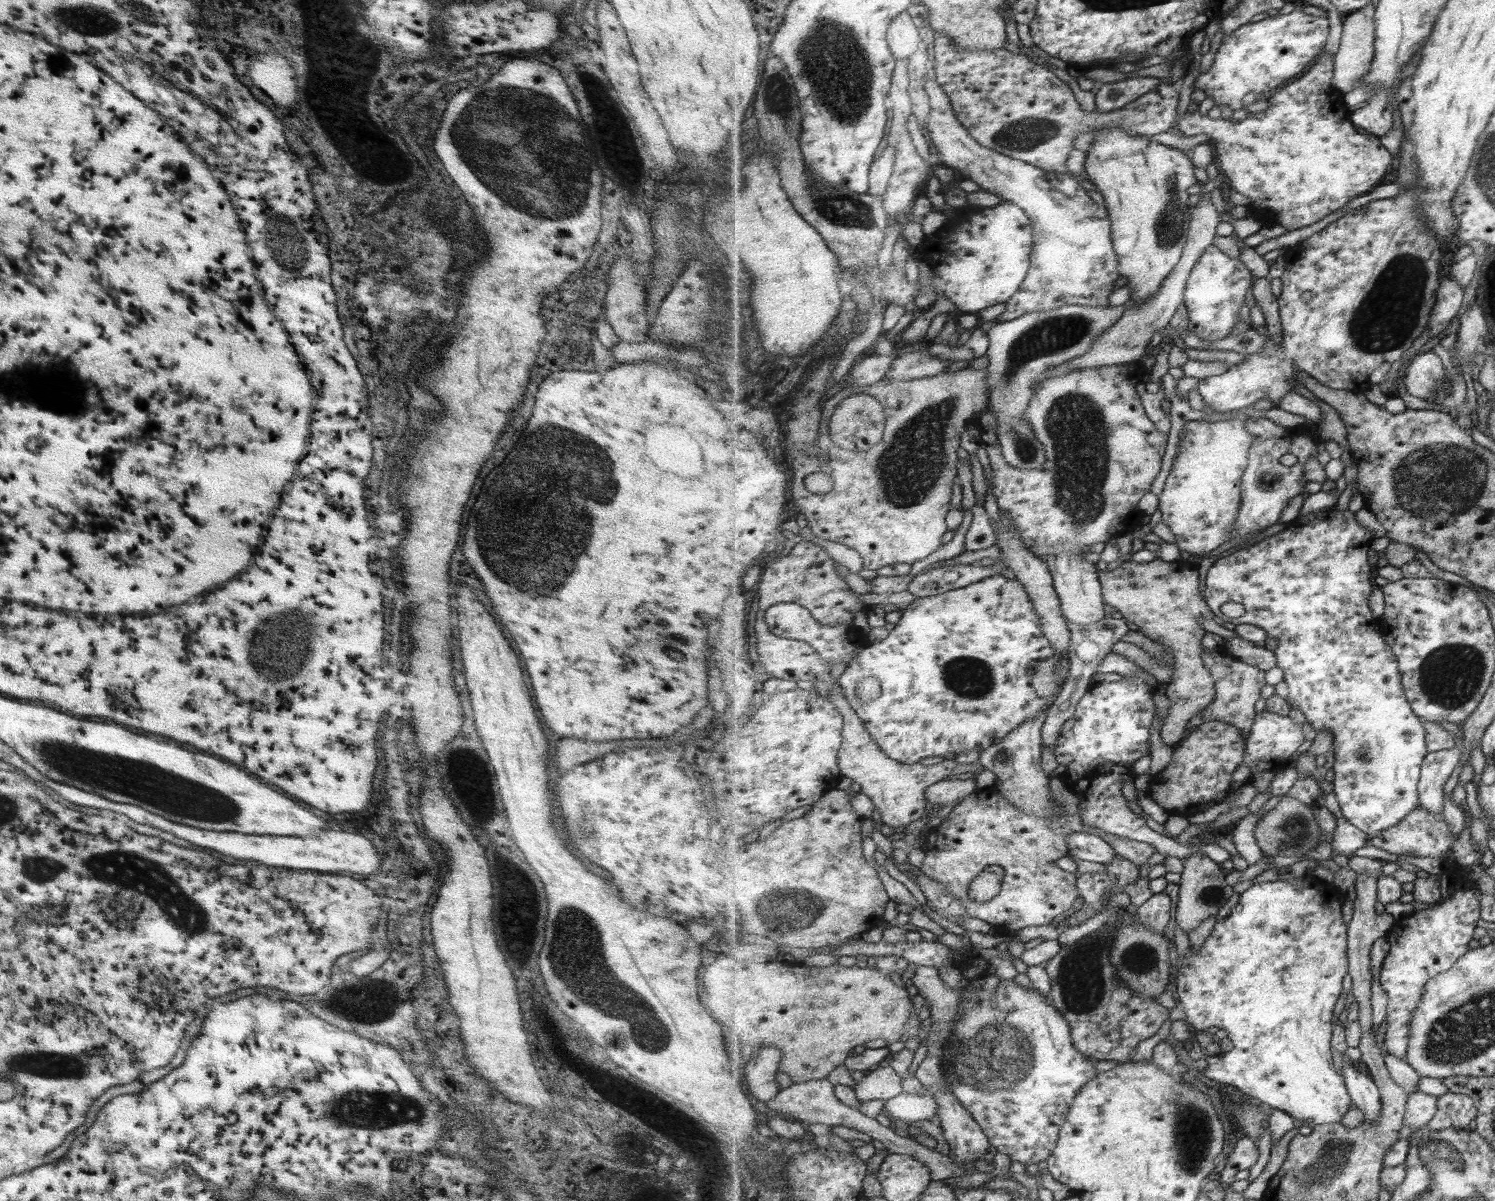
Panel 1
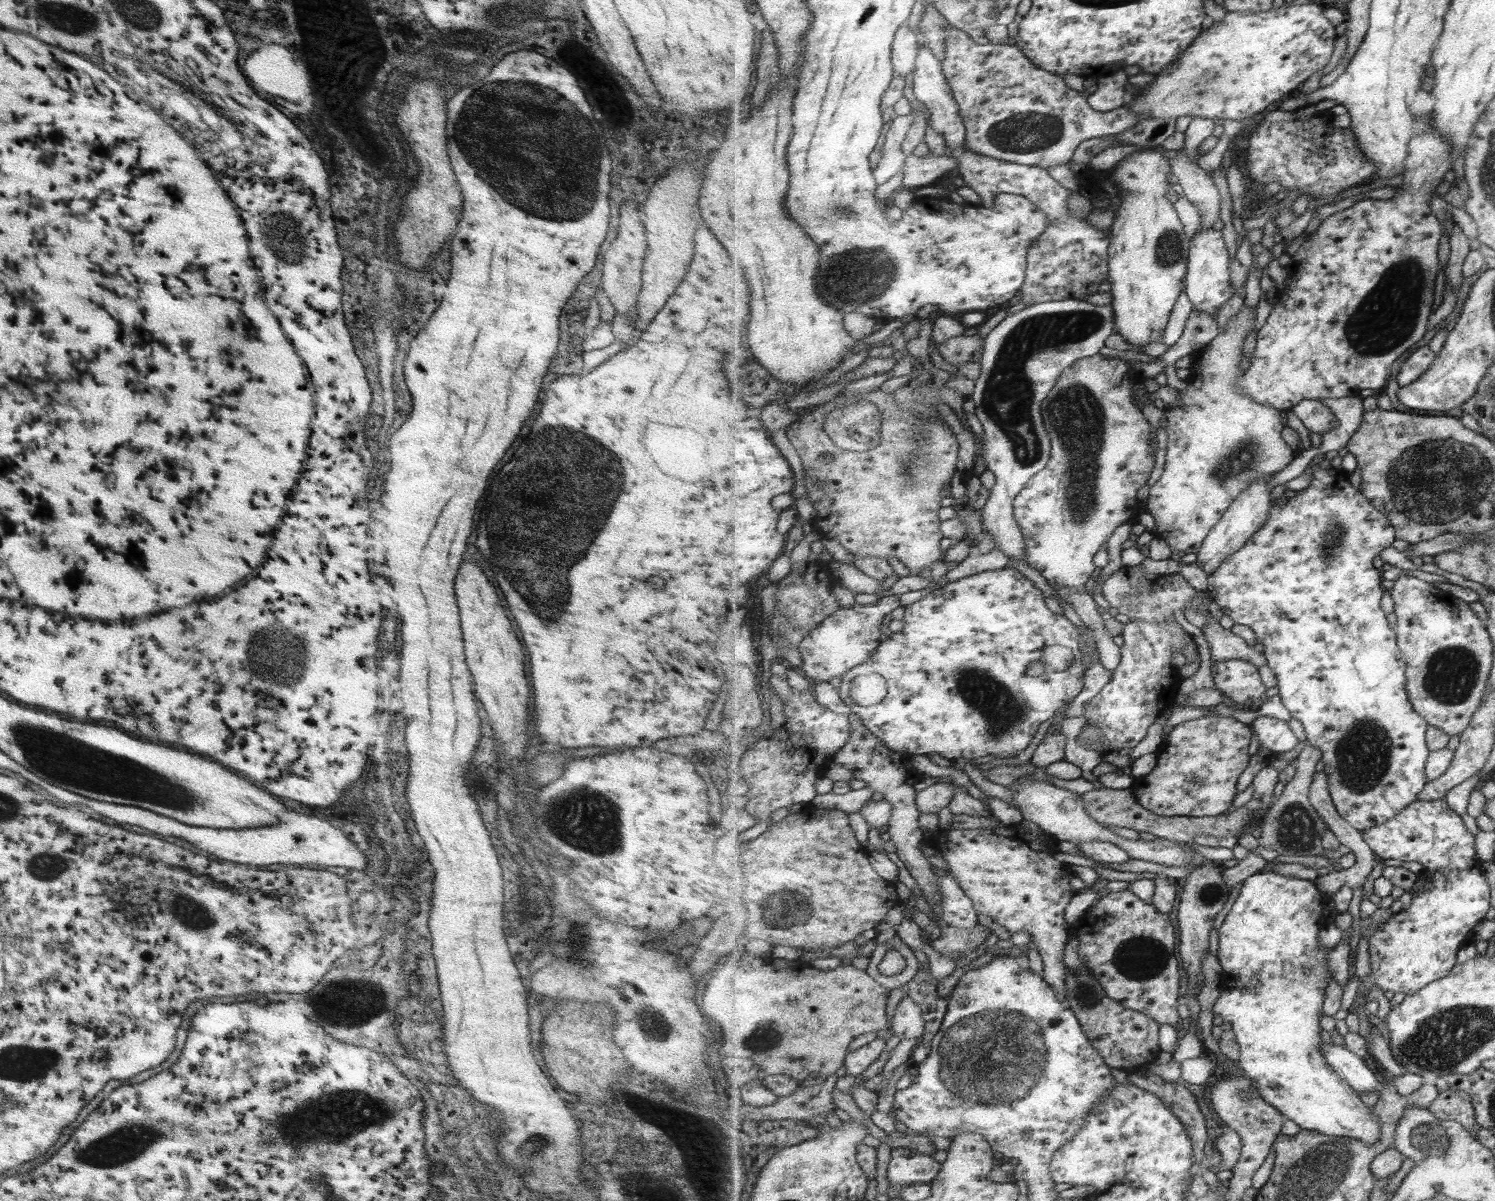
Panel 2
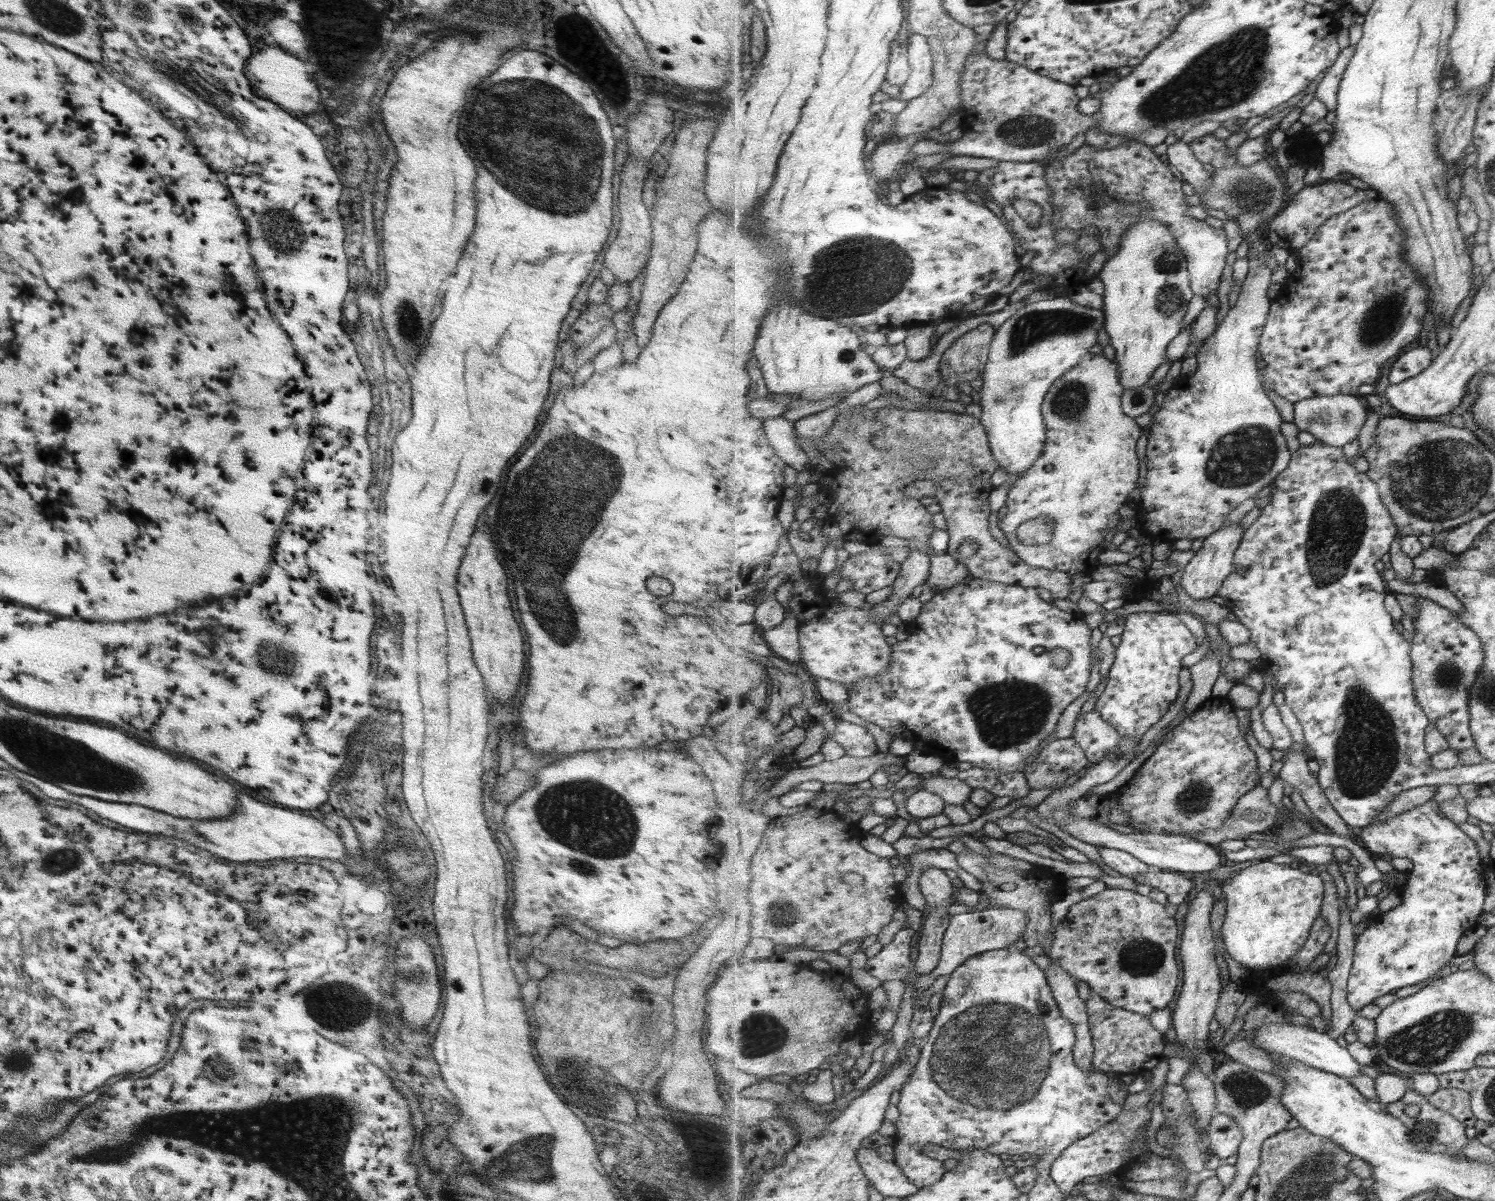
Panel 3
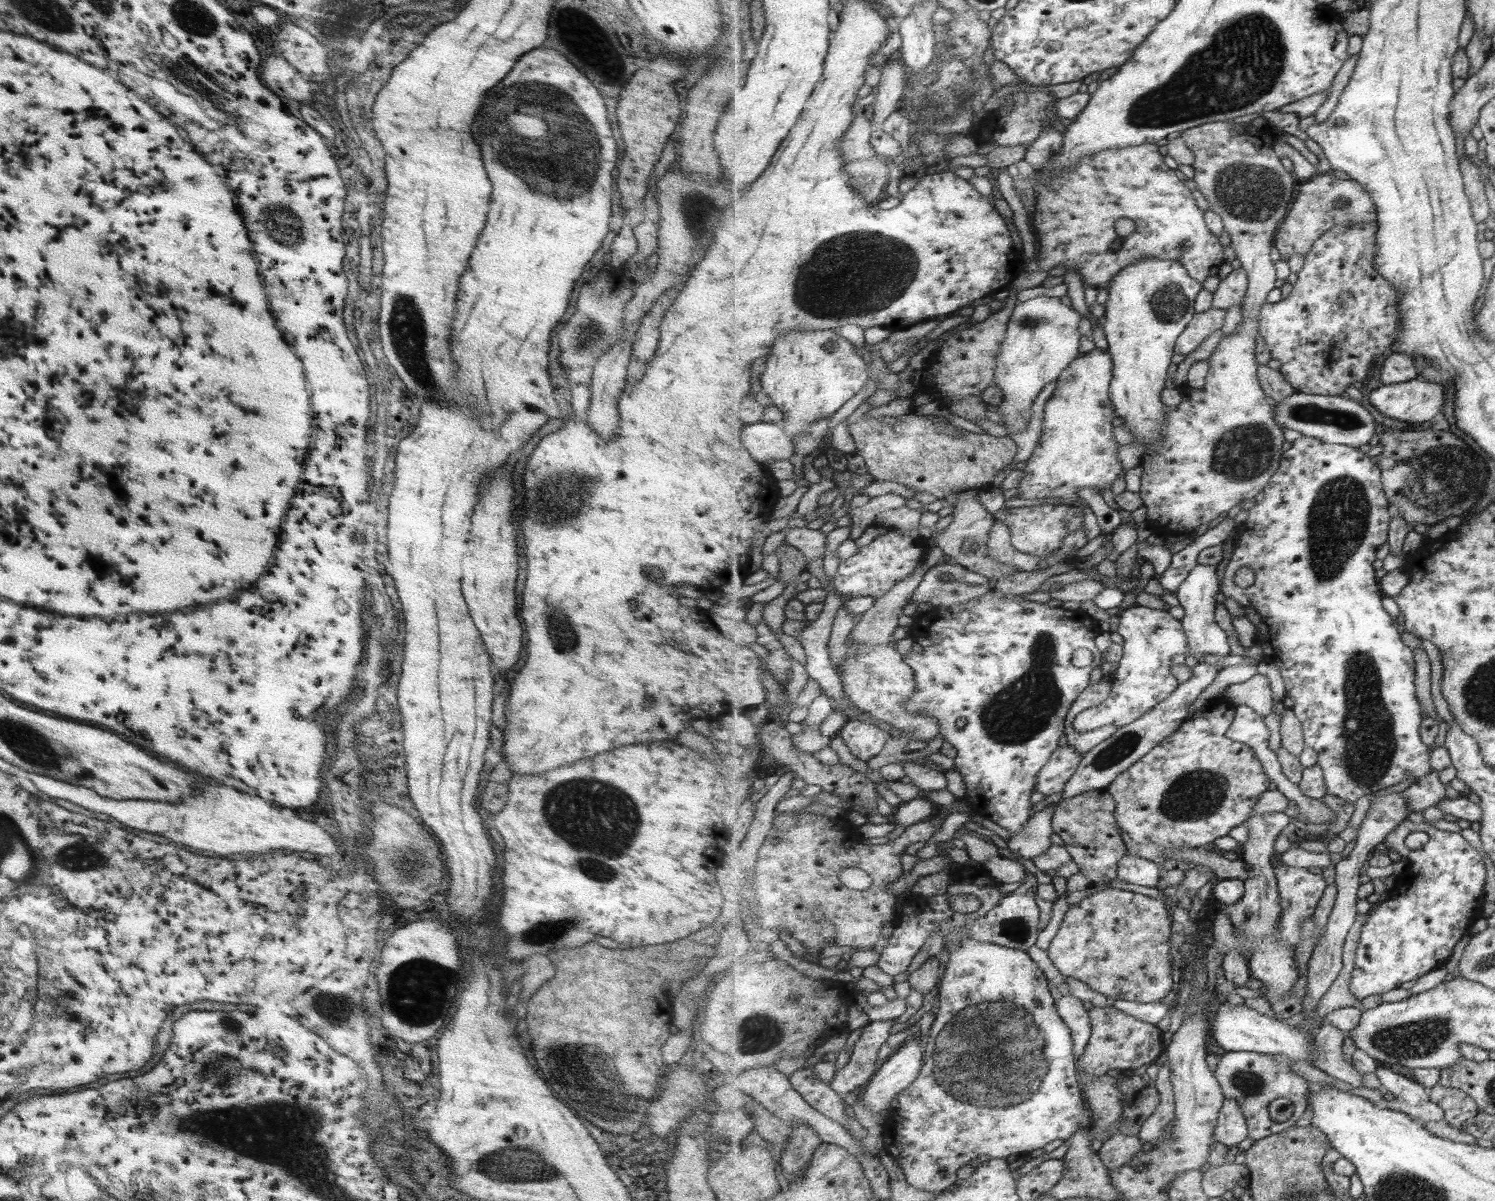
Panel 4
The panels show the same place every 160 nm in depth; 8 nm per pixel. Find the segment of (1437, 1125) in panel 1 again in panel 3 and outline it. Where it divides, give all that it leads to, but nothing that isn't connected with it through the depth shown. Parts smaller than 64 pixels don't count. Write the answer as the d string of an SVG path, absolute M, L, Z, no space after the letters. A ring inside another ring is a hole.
M1441 1088L1438 1092L1429 1096L1428 1100L1435 1108L1450 1112L1457 1120L1460 1120L1468 1127L1473 1127L1478 1121L1472 1109L1471 1094L1465 1090Z

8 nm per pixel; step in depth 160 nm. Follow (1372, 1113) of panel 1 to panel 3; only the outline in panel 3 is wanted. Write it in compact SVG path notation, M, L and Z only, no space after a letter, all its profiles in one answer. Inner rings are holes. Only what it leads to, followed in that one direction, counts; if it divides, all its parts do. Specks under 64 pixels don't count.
M1267 1024L1255 1032L1255 1038L1251 1041L1253 1047L1265 1050L1266 1052L1295 1059L1311 1068L1317 1068L1325 1073L1335 1074L1341 1078L1351 1079L1355 1076L1363 1076L1359 1062L1349 1053L1348 1048L1339 1046L1335 1039L1330 1038L1326 1033L1318 1032L1307 1026L1293 1024Z

